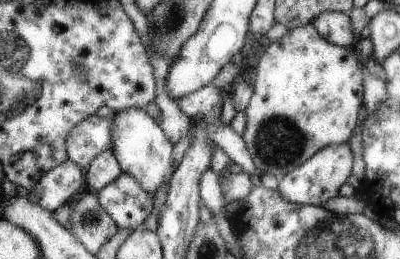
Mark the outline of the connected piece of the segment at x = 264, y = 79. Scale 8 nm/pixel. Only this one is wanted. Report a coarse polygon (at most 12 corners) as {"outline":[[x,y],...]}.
{"outline":[[313,22],[271,42],[243,142],[278,180],[358,124],[364,66]]}

